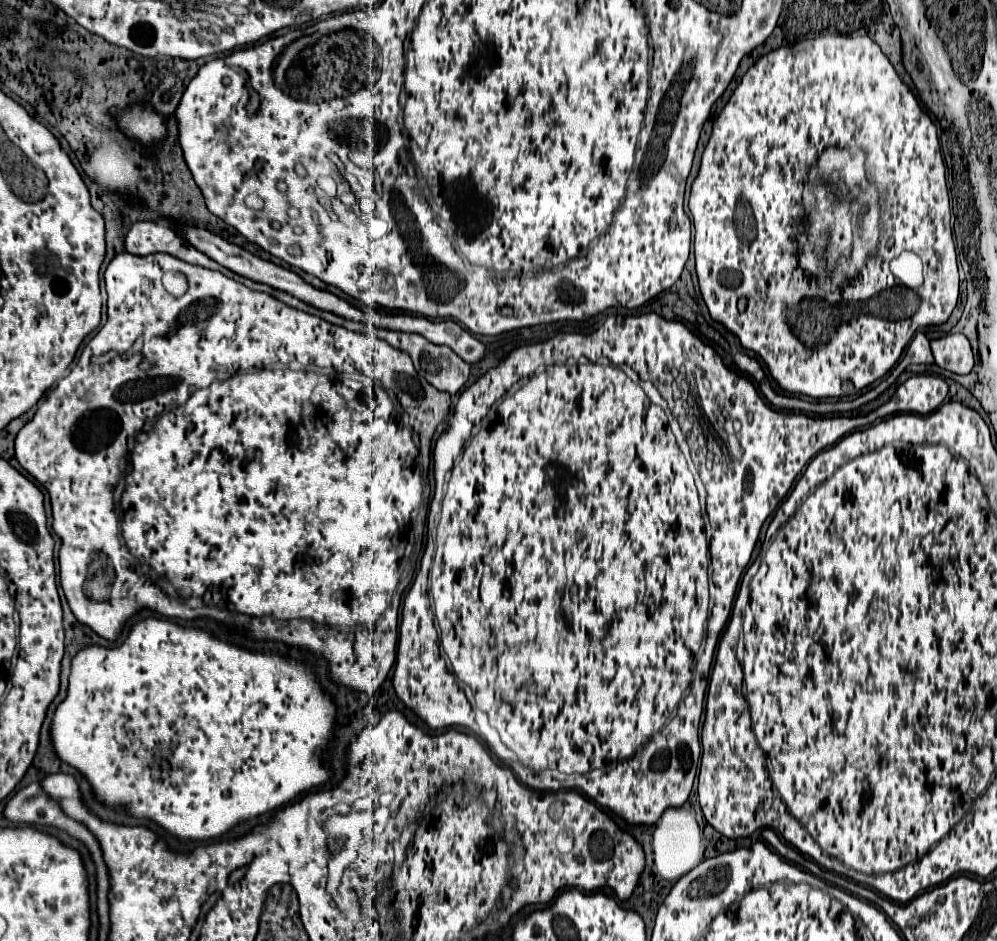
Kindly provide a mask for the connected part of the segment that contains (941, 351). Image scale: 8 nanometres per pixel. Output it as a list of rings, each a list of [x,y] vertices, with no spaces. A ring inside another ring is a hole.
[[[949,333],[941,339],[933,339],[931,351],[933,351],[935,363],[941,369],[947,369],[959,375],[969,373],[975,364],[971,345],[967,337],[961,333]]]

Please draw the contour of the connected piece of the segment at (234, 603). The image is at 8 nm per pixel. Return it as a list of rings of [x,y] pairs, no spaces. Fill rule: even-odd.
[[[119,253],[119,255],[115,255],[113,257],[113,261],[107,265],[107,269],[105,269],[105,289],[107,289],[107,295],[109,295],[109,301],[107,301],[107,311],[109,311],[109,317],[107,317],[107,323],[97,331],[97,335],[85,345],[85,349],[83,349],[83,353],[81,353],[81,357],[79,357],[79,363],[75,363],[75,367],[71,369],[71,373],[57,385],[57,387],[53,387],[53,389],[49,389],[45,395],[43,395],[43,399],[39,401],[39,407],[37,407],[37,413],[35,413],[35,417],[17,433],[17,439],[15,439],[15,457],[17,457],[17,461],[19,461],[19,465],[29,473],[29,475],[33,475],[47,491],[49,491],[49,495],[51,495],[51,507],[53,507],[53,531],[61,537],[61,549],[59,549],[59,563],[61,563],[61,587],[63,587],[63,591],[65,591],[65,597],[67,597],[67,601],[69,601],[69,607],[71,607],[71,611],[73,611],[73,615],[77,617],[77,621],[81,621],[83,625],[89,625],[95,633],[99,633],[101,637],[105,637],[105,639],[109,639],[109,641],[113,641],[117,635],[119,635],[119,631],[121,631],[121,627],[123,627],[123,623],[135,613],[135,611],[139,611],[141,607],[149,607],[149,609],[155,609],[157,613],[161,613],[161,615],[165,615],[165,617],[185,617],[185,609],[179,609],[177,607],[177,599],[175,597],[171,597],[165,589],[161,589],[159,585],[155,585],[155,583],[149,583],[149,579],[147,577],[141,577],[133,567],[131,567],[131,563],[127,561],[127,559],[123,559],[123,551],[121,551],[121,541],[123,541],[123,537],[125,537],[125,541],[127,541],[127,547],[129,547],[129,551],[133,553],[133,555],[137,555],[141,561],[145,561],[145,563],[149,563],[157,573],[161,573],[161,575],[167,575],[173,583],[175,583],[175,587],[177,587],[177,591],[181,593],[181,595],[185,595],[185,597],[191,597],[191,595],[199,595],[199,597],[207,597],[207,599],[213,599],[213,595],[219,599],[219,603],[229,603],[229,607],[233,607],[235,611],[241,611],[241,614],[237,613],[232,617],[228,617],[224,612],[220,610],[215,610],[212,608],[212,619],[225,624],[230,628],[240,629],[248,638],[252,640],[258,640],[261,642],[264,641],[283,641],[283,643],[287,643],[287,645],[299,645],[299,647],[305,647],[305,649],[311,649],[311,651],[315,651],[315,653],[321,653],[323,657],[327,657],[327,661],[329,661],[329,669],[331,669],[331,677],[337,681],[337,683],[341,683],[341,685],[347,685],[347,687],[355,687],[355,689],[361,689],[361,691],[369,691],[369,693],[373,693],[373,691],[377,691],[379,687],[381,687],[381,683],[385,681],[385,677],[387,677],[387,673],[389,673],[389,669],[393,667],[393,663],[395,663],[395,645],[397,645],[398,641],[398,611],[400,602],[391,602],[391,595],[393,595],[393,591],[395,591],[395,587],[397,587],[397,583],[399,583],[399,579],[401,579],[401,563],[405,561],[405,559],[409,559],[409,555],[411,555],[411,549],[413,549],[413,521],[415,521],[415,517],[417,517],[417,509],[419,509],[419,503],[421,503],[421,493],[424,496],[424,503],[421,503],[420,512],[417,517],[416,524],[414,526],[414,535],[416,539],[416,544],[414,547],[414,551],[421,551],[422,549],[422,536],[423,536],[423,524],[425,524],[427,513],[428,513],[428,500],[431,495],[431,490],[429,484],[427,484],[427,480],[424,480],[424,489],[423,483],[421,483],[421,471],[419,471],[419,467],[422,469],[423,479],[428,479],[428,472],[430,469],[431,460],[431,437],[433,437],[433,433],[435,433],[438,425],[441,425],[446,420],[449,414],[449,405],[451,405],[451,395],[449,393],[441,393],[441,391],[437,391],[433,385],[429,385],[429,383],[425,383],[417,373],[415,373],[415,369],[413,369],[413,363],[411,363],[411,359],[409,359],[409,355],[407,353],[403,353],[403,351],[399,351],[399,349],[393,349],[387,341],[381,341],[381,339],[377,339],[375,335],[369,335],[369,333],[353,333],[353,331],[347,331],[345,327],[337,327],[337,325],[331,325],[331,323],[327,323],[327,321],[323,321],[323,319],[319,319],[319,317],[315,317],[315,315],[307,315],[307,313],[303,313],[303,311],[297,311],[297,309],[293,309],[293,307],[287,307],[285,303],[281,303],[281,301],[277,301],[275,297],[271,297],[271,295],[267,295],[267,293],[259,293],[259,291],[251,291],[251,289],[247,289],[245,285],[241,285],[241,283],[237,283],[237,281],[233,281],[233,279],[229,279],[229,277],[225,277],[223,273],[219,273],[219,271],[211,271],[211,269],[205,269],[205,267],[199,267],[199,265],[191,265],[191,263],[185,263],[185,261],[179,261],[177,257],[171,257],[171,255],[167,255],[167,253],[153,253],[153,255],[145,255],[145,257],[137,257],[137,255],[131,255],[131,253]],[[169,269],[177,269],[179,273],[183,273],[185,277],[187,277],[187,283],[189,283],[189,289],[187,289],[187,293],[185,295],[181,295],[181,297],[175,297],[175,295],[171,295],[171,293],[167,293],[165,291],[165,287],[163,287],[163,283],[161,283],[161,279],[163,279],[163,275],[169,271]],[[141,361],[149,361],[149,363],[153,363],[153,367],[149,369],[149,371],[143,371],[139,365],[141,365]],[[291,361],[299,361],[301,365],[309,365],[309,361],[315,365],[315,367],[333,367],[339,375],[333,375],[333,377],[323,377],[323,375],[315,375],[313,371],[291,371],[287,365],[291,363]],[[365,384],[367,386],[373,387],[373,389],[363,389],[362,385]],[[387,393],[393,393],[393,397],[401,403],[401,407],[403,407],[403,411],[408,414],[409,421],[411,421],[411,425],[409,425],[409,429],[407,429],[407,421],[403,419],[403,411],[401,409],[397,409],[395,407],[395,403],[387,397]],[[147,423],[153,423],[151,425],[151,429],[145,433],[143,431],[143,427],[147,425]],[[411,427],[413,427],[414,431],[419,434],[419,449],[417,449],[417,445],[411,441]],[[129,437],[137,437],[137,441],[135,441],[135,453],[133,453],[133,463],[129,463],[129,473],[127,473],[127,489],[125,489],[125,493],[123,493],[123,497],[121,497],[121,501],[119,501],[119,505],[123,507],[123,511],[125,511],[125,515],[123,515],[123,535],[121,535],[121,519],[119,519],[119,515],[115,513],[115,505],[117,505],[117,501],[115,501],[115,487],[117,487],[117,483],[119,483],[119,479],[125,475],[125,471],[127,471],[127,457],[129,457],[129,453],[131,453],[131,449],[129,449]],[[248,615],[271,615],[271,617],[263,617],[261,619],[250,617]],[[295,617],[305,617],[305,619],[311,619],[311,621],[287,621],[287,619],[295,619]],[[317,623],[325,623],[325,625],[331,625],[331,627],[341,627],[341,629],[319,629],[319,625]]]

